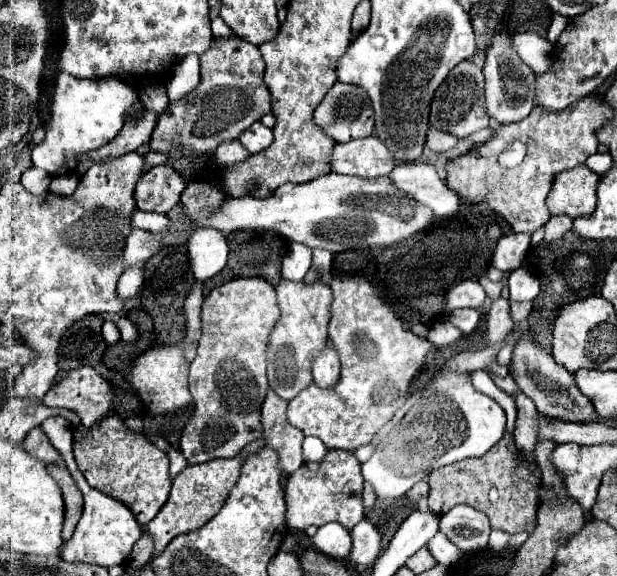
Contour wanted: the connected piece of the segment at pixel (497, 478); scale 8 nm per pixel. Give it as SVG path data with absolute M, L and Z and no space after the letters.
M506 431L500 443L496 443L496 447L492 447L492 451L488 451L486 455L476 457L476 459L466 459L466 461L462 459L452 465L434 469L428 475L430 511L434 511L436 515L442 515L454 505L466 503L486 513L492 529L500 529L510 535L526 531L526 527L532 521L536 521L536 511L540 505L542 475L540 475L540 467L530 469L528 461L520 453L514 453L510 449L510 443L512 443L512 437Z

